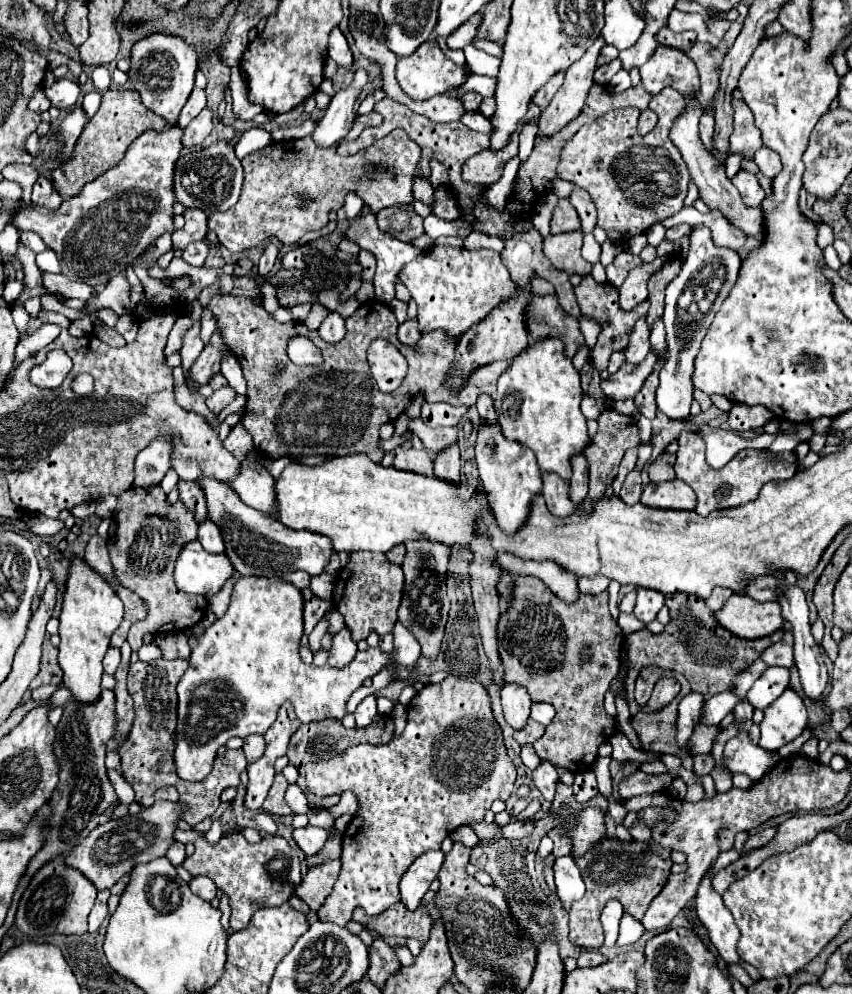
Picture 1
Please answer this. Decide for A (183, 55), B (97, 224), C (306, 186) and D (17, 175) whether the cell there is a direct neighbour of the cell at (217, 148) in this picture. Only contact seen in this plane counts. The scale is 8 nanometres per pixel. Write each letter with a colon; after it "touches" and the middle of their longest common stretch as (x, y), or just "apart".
A: apart
B: touches (173, 175)
C: touches (240, 192)
D: apart

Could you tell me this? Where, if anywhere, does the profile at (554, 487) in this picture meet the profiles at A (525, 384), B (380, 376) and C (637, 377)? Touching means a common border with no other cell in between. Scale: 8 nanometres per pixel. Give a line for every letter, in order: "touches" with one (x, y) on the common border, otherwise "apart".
A: touches (556, 474)
B: apart
C: apart

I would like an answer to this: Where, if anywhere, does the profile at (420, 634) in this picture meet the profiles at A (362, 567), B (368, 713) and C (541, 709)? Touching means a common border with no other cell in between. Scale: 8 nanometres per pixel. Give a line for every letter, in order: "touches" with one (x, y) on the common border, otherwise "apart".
A: touches (402, 592)
B: apart
C: apart

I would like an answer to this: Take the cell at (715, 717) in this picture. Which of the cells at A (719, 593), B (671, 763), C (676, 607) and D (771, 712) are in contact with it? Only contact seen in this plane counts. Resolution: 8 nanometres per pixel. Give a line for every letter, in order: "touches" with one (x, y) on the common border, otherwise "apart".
A: apart
B: apart
C: touches (718, 693)
D: apart

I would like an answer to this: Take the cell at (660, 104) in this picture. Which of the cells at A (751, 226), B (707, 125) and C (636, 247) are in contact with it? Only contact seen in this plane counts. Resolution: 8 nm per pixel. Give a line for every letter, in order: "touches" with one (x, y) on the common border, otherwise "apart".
A: touches (676, 146)
B: apart
C: touches (633, 235)

